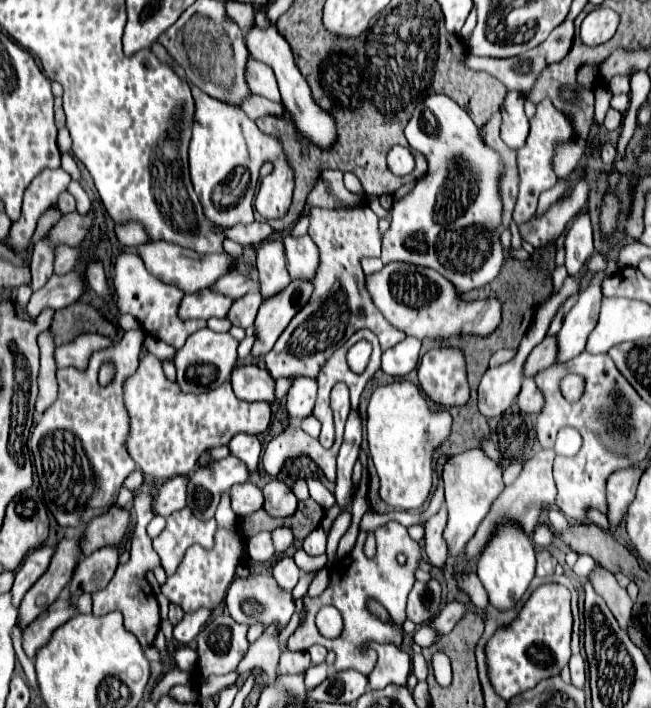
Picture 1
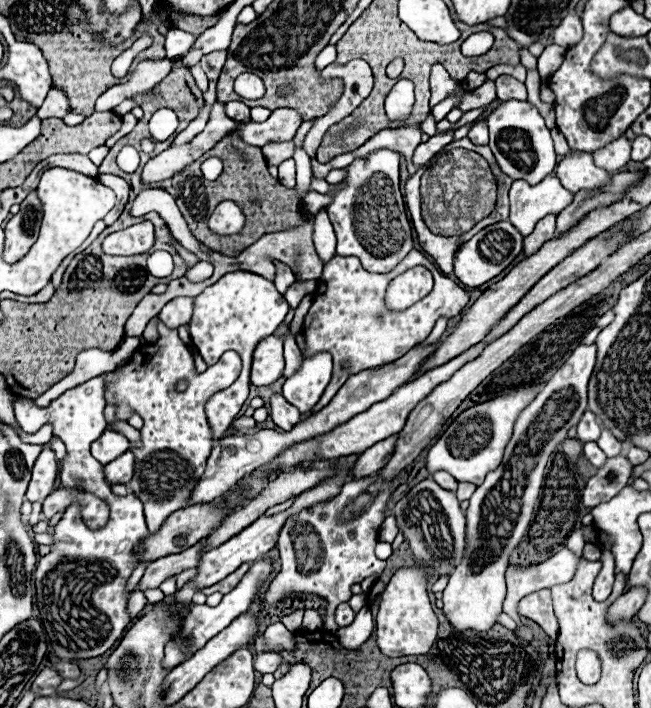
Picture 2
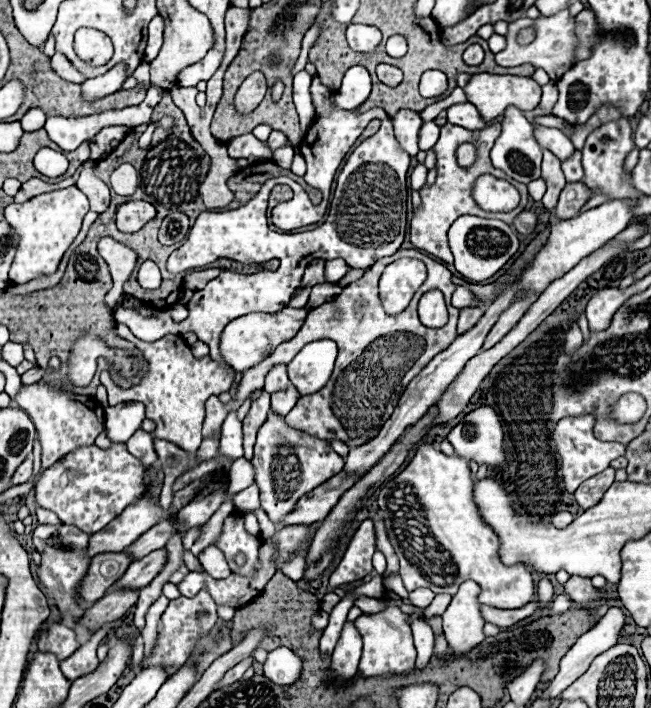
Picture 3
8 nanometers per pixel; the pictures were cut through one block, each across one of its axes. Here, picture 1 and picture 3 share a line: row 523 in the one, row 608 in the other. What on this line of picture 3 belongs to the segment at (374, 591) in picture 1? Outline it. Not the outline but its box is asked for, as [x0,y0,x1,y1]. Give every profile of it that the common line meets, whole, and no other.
[354,587,416,676]

